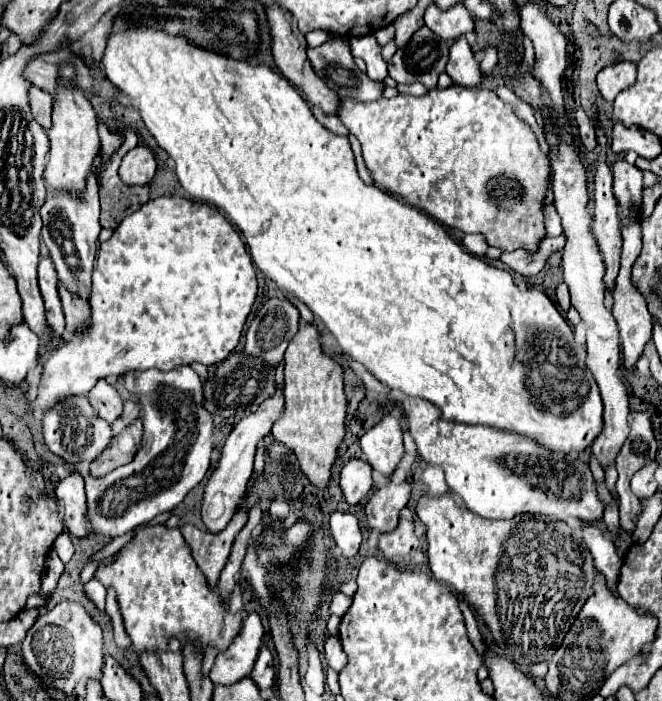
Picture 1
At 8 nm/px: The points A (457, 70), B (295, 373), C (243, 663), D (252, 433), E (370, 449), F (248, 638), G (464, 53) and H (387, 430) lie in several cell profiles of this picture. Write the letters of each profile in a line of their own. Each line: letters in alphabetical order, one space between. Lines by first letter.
A G
B
C F
D
E H

